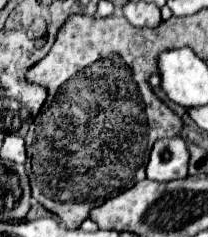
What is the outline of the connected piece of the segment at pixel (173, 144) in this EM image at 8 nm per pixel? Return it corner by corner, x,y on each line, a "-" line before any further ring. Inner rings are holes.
181,135
159,139
153,145
151,159
147,163
147,179
151,181
173,181
187,177
189,149

